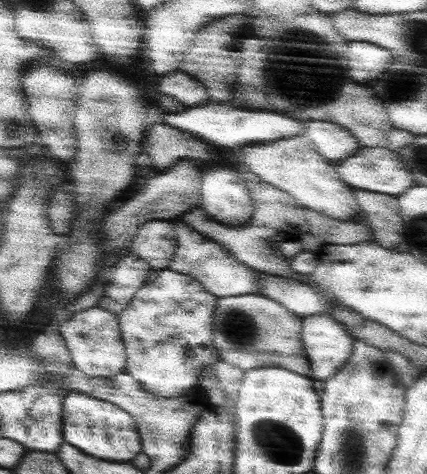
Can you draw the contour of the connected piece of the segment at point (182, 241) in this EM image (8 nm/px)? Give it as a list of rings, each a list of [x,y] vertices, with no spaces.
[[[174,220],[174,226],[178,231],[178,252],[167,269],[201,280],[207,291],[213,292],[220,298],[260,293],[260,289],[256,285],[256,279],[260,274],[258,271],[239,262],[222,245],[204,237],[190,226],[186,226],[184,222]]]

